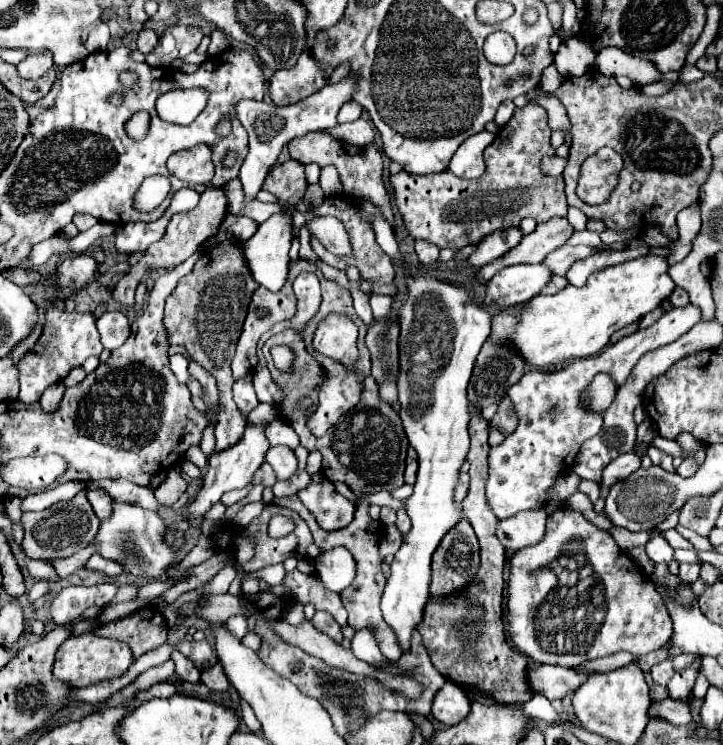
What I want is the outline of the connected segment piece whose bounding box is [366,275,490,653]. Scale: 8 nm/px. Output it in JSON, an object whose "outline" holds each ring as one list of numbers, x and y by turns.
{"outline":[[414,275,408,281,408,299,402,305,400,317,400,373,398,373,398,403,400,419,410,445,418,453,418,481,414,493,404,501,394,499,383,489,366,495,370,505,406,509,412,519,412,529,390,565,390,577,382,593,384,621,394,629,402,653,410,649,412,633,424,617,424,607,430,599,430,559,442,537,462,521,462,507,454,501,460,467,466,461,470,447,468,437,468,401,466,385,476,361,476,355,490,335,490,313,478,303,472,303,470,293,462,287,442,283,434,277]]}

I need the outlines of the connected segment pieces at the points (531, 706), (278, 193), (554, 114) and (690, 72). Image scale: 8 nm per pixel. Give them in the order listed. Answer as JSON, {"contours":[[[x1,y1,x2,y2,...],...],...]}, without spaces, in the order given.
{"contours":[[[534,695,530,701,526,701,526,703,522,703,522,711,526,713,526,715,530,715,530,717,534,717,534,719,542,719,542,721,546,721,546,723,556,723,559,722,567,722,573,724,573,722,568,720,560,720,560,715,558,715,558,711,550,705,550,701,544,697,544,695]],[[294,159,274,165,262,183,262,189,270,191,278,199,276,203,280,207,286,205,282,201,298,201,300,203,306,187,308,187,308,183,304,177,304,165]],[[544,93,544,97,536,99,546,111,548,111,548,121,550,121,550,129,556,131,556,129,562,129,564,131,564,143,570,145,572,143,572,135,570,135,570,121,568,121,568,115,566,115,566,109,562,107,562,103,550,95,550,93]],[[685,65,682,67,679,75,679,82,687,84,690,82,698,81,705,77,707,74,703,71,700,71,696,66]]]}

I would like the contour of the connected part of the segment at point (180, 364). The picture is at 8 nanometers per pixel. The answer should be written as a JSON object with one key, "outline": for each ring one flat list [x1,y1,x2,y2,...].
{"outline":[[172,355,172,357,170,357,170,369,172,369,172,373,176,375,178,383,182,383,182,385,186,385,186,383,188,383,186,357,182,357,182,355]]}

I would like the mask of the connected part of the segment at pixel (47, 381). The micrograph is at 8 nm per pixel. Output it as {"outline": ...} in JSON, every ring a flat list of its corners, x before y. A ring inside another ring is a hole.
{"outline":[[48,309,46,311,46,325,44,325,44,331,42,331,38,343,22,359,18,401,22,401,22,403,38,401,46,387,60,383,70,373,71,369,78,367,88,357,92,357,92,343,96,345,94,357,98,357,104,351,104,347,98,339,98,329,94,325,92,313],[50,369,52,369,52,373,50,373]]}

